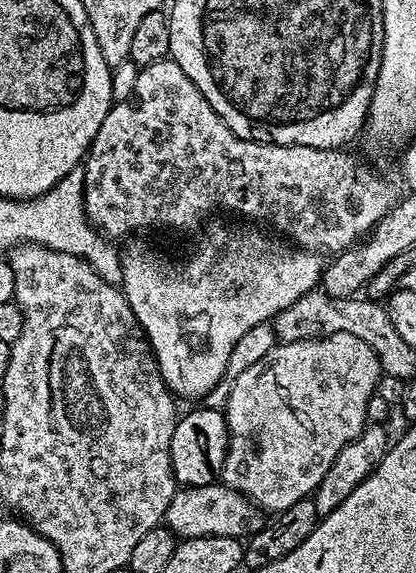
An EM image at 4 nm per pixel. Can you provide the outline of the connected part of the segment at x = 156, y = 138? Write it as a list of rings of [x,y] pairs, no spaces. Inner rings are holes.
[[[172,58],[160,60],[151,66],[140,69],[134,92],[126,100],[116,101],[110,108],[107,118],[103,118],[103,126],[99,126],[99,134],[95,134],[83,161],[83,171],[85,173],[86,217],[98,232],[113,242],[117,242],[120,236],[129,236],[132,232],[143,231],[144,228],[170,228],[173,232],[193,232],[201,223],[203,223],[202,225],[206,223],[205,215],[208,212],[217,212],[222,208],[225,212],[238,212],[241,215],[238,217],[248,218],[253,222],[266,220],[270,224],[270,226],[268,225],[270,229],[278,228],[278,230],[273,230],[280,233],[282,237],[288,238],[298,248],[336,254],[345,251],[346,248],[352,248],[354,244],[358,243],[359,238],[364,237],[389,213],[399,196],[399,192],[396,192],[379,173],[372,172],[365,164],[357,164],[356,158],[349,153],[349,150],[312,148],[294,144],[264,144],[239,138],[234,134],[233,129],[227,126],[227,122],[223,118],[219,118],[219,114],[215,114],[215,110],[209,105],[207,98],[203,98],[203,94],[195,86],[195,82],[191,82],[191,78],[187,78],[187,74],[183,74],[181,67]]]

